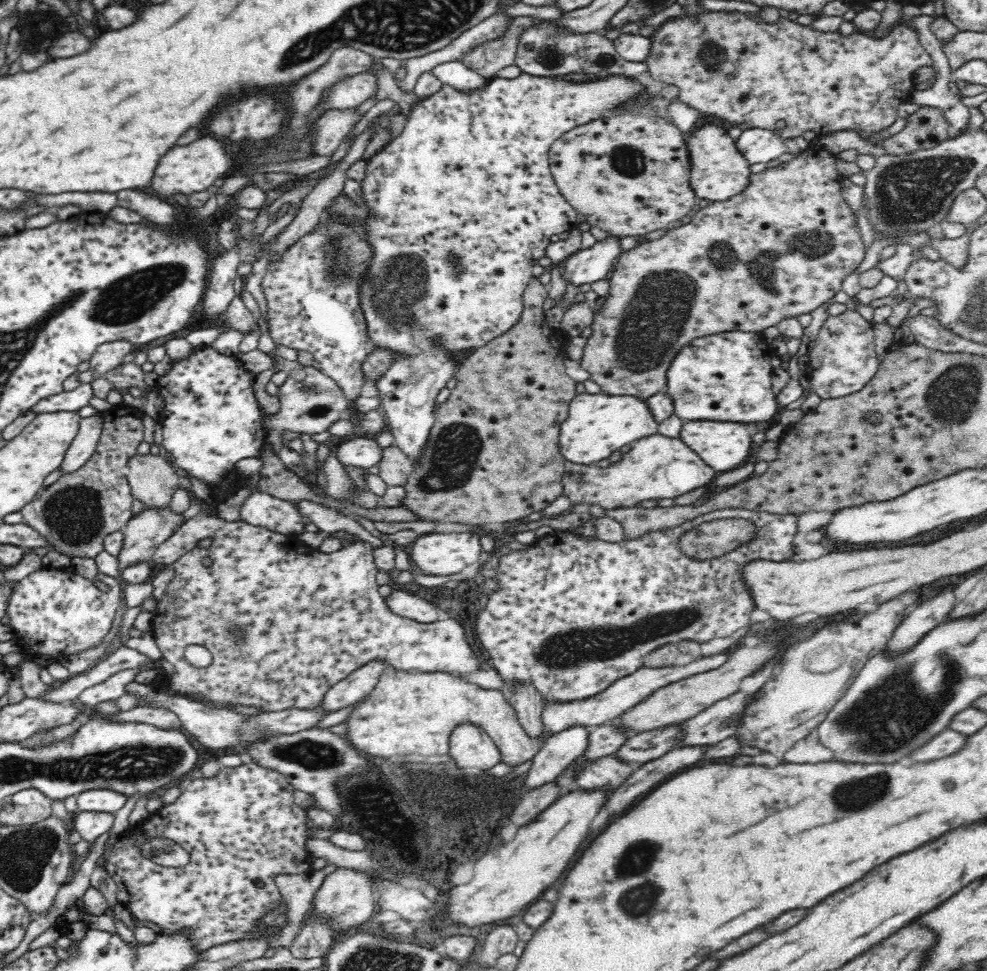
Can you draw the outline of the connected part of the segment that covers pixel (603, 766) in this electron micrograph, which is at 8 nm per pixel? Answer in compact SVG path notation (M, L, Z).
M614 756L602 758L577 774L576 790L583 788L588 792L605 792L610 796L633 772L629 764L614 759Z

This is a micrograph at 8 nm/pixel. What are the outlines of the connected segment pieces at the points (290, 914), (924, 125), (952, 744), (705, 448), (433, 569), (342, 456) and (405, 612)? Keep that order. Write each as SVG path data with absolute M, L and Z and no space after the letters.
M328 863L323 870L314 874L296 874L296 876L278 876L276 884L286 903L286 922L276 936L268 940L269 953L276 952L280 947L290 949L296 935L302 930L303 924L310 913L312 898L325 877L338 870L336 864Z
M920 105L911 114L904 128L882 142L886 154L900 156L942 146L948 136L948 121L944 111Z
M945 729L933 736L931 740L917 750L910 752L906 757L907 762L925 763L938 760L958 752L967 742L967 736L956 733L954 730Z
M684 421L679 438L718 474L744 465L755 446L751 442L748 425L735 422Z
M472 531L420 535L412 543L410 562L414 562L419 572L426 576L458 574L466 566L478 562L482 551L479 537Z
M374 437L350 439L338 446L334 456L345 467L369 469L380 462L385 450L380 449Z
M393 590L386 598L388 608L398 616L428 624L438 620L438 607L410 593Z

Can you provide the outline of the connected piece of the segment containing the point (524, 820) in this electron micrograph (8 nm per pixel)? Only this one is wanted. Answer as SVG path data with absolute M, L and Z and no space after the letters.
M554 782L524 794L520 804L511 813L510 820L516 825L516 828L528 825L538 814L544 813L550 806L554 805L554 802L560 797L560 792L561 789Z

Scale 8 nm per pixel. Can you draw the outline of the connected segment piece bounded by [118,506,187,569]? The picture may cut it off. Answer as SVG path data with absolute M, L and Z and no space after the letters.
M152 506L130 518L122 530L123 547L118 556L120 568L150 560L156 548L186 521L183 513L174 513L169 506L164 509Z

